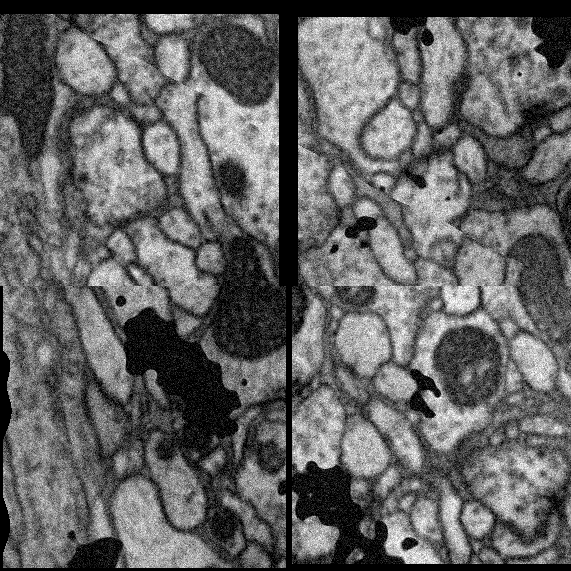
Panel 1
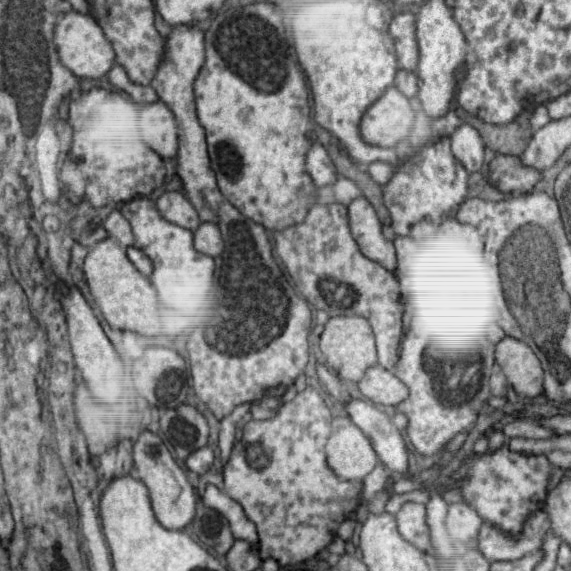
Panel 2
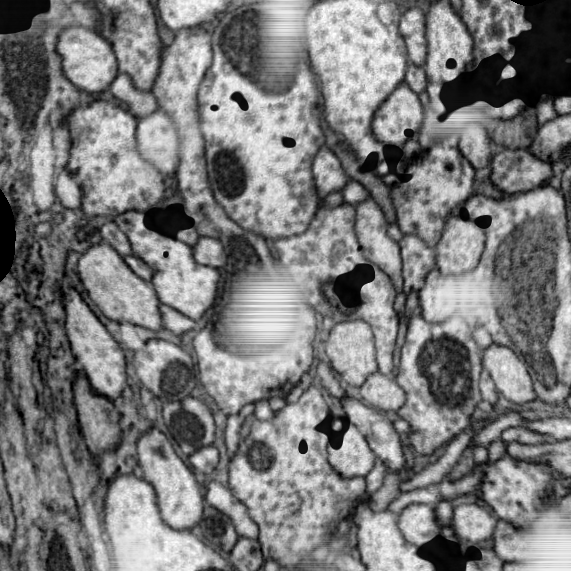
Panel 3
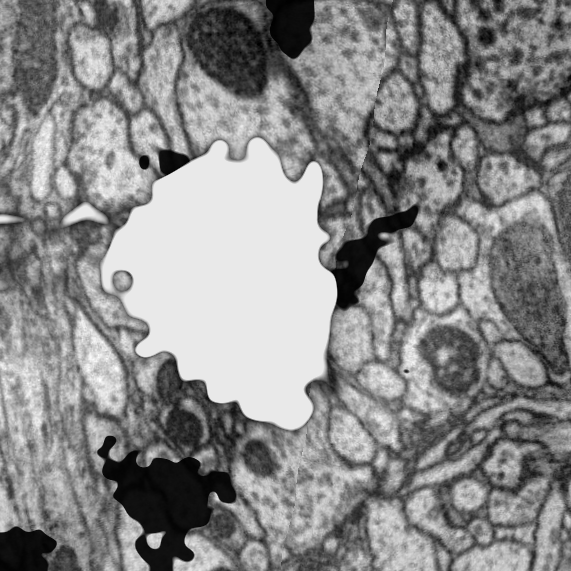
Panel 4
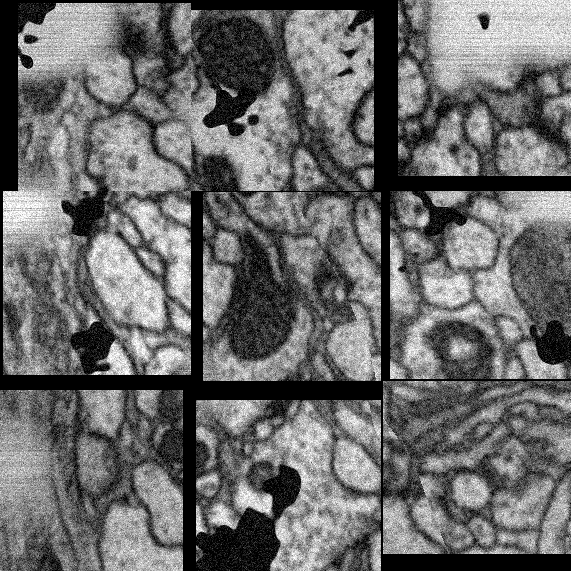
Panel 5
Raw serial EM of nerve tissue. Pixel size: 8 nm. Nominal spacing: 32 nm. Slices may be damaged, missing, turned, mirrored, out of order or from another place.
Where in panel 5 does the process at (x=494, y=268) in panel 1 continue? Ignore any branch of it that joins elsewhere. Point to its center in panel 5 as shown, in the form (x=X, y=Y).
(x=471, y=246)

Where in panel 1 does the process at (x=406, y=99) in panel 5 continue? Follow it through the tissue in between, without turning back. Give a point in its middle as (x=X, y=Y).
(x=392, y=130)

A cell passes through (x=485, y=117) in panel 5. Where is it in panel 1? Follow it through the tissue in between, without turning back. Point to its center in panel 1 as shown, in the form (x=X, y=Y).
(x=469, y=157)

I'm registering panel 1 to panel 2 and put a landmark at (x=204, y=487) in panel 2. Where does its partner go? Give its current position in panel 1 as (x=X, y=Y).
(x=216, y=488)

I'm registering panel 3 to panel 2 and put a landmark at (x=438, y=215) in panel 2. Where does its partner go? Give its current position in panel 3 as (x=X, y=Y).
(x=444, y=212)

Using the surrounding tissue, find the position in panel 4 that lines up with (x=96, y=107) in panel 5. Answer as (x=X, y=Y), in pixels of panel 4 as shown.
(x=82, y=95)

